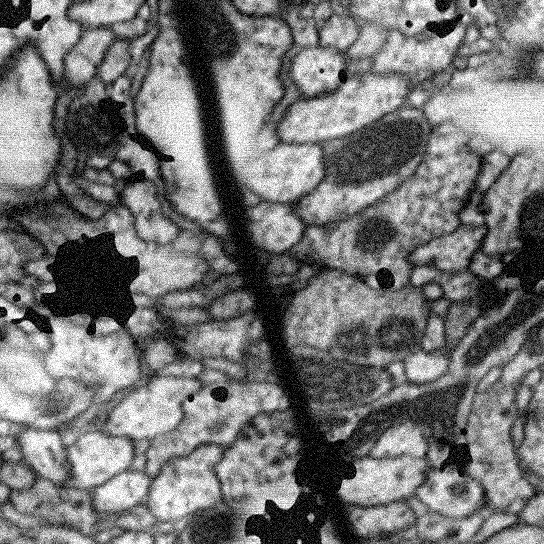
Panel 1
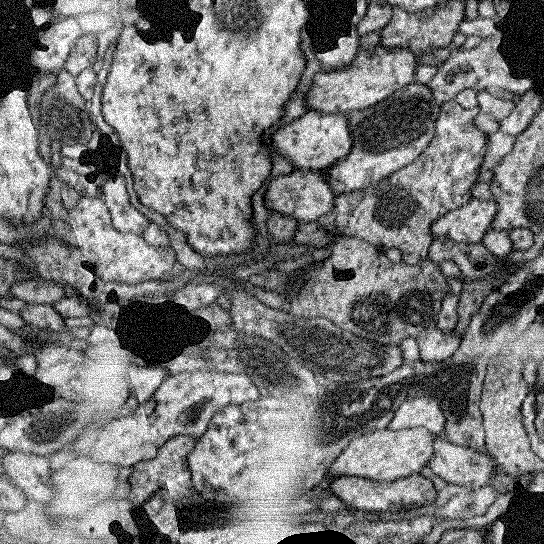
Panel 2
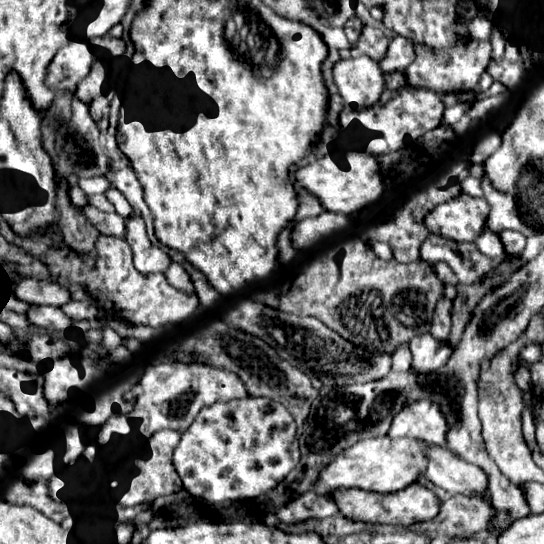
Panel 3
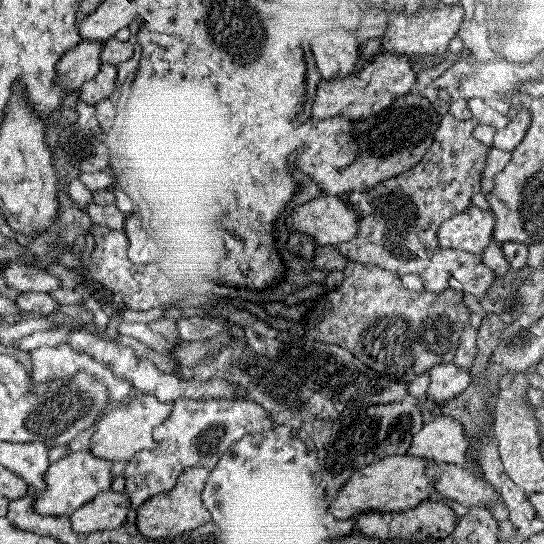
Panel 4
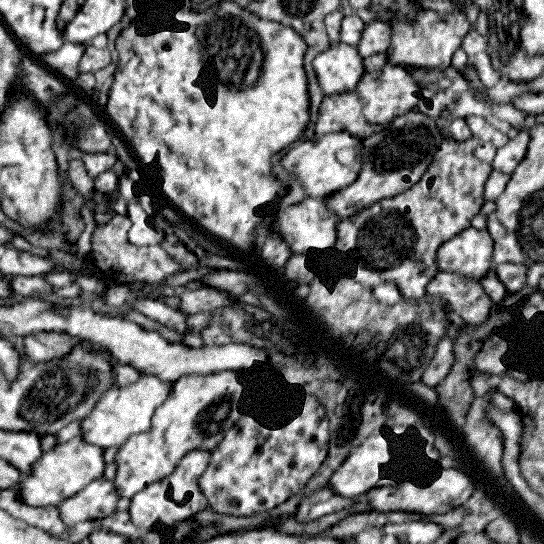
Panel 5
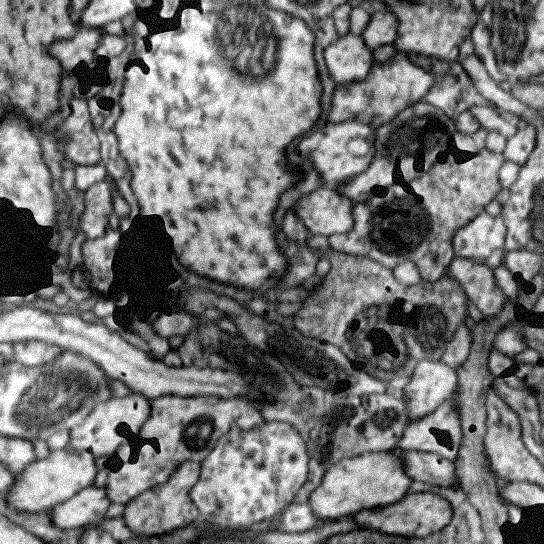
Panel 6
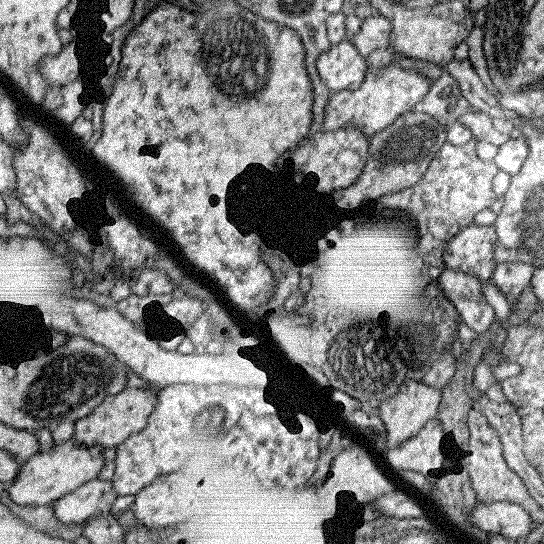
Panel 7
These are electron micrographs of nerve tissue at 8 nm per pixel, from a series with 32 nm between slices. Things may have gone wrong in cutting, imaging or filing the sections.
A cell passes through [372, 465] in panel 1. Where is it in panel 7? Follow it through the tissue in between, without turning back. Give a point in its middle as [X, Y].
[362, 473]

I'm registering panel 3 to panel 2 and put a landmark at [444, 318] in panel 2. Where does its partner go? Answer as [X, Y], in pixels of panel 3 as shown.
[437, 320]

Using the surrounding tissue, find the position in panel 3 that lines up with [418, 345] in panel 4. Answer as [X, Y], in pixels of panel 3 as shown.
[395, 320]

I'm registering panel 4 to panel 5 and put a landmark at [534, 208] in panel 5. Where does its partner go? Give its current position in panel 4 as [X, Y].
[536, 188]

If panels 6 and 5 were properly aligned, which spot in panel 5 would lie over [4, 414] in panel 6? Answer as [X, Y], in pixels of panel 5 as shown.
[9, 409]

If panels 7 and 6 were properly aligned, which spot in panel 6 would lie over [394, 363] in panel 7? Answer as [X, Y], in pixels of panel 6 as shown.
[411, 345]

